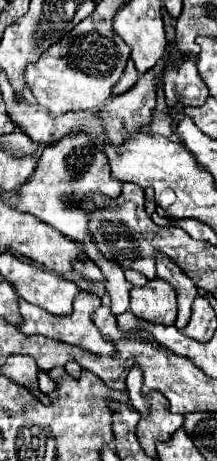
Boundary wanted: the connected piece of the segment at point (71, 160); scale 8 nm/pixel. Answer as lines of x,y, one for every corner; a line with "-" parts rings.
71,132
63,138
59,138
57,142
51,142
45,146
41,158
37,160
37,168
35,168
33,176
21,186
17,210
37,216
39,220
43,220
49,226
53,226
55,230
59,230
61,234
67,234
67,238
79,240
85,246
83,250
99,266
99,270
103,272
103,276
107,280
105,288
111,298
109,308
117,316
117,314
129,310
129,292
131,292
133,284
125,280
123,268
115,262
109,262
97,250
95,242
91,240
91,234
87,230
87,222
89,222
87,212
83,212
79,208
79,202
89,200
95,192
109,196
109,198
117,198
117,194
121,194
121,182
111,178
109,160
103,152
103,142
85,132

